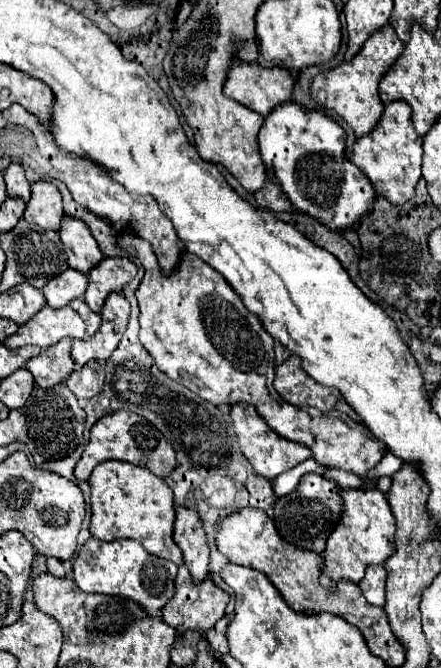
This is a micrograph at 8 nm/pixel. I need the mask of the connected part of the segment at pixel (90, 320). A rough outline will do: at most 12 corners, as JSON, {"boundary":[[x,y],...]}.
{"boundary":[[74,299],[70,307],[86,323],[86,333],[94,335],[100,327],[100,315],[82,299]]}

